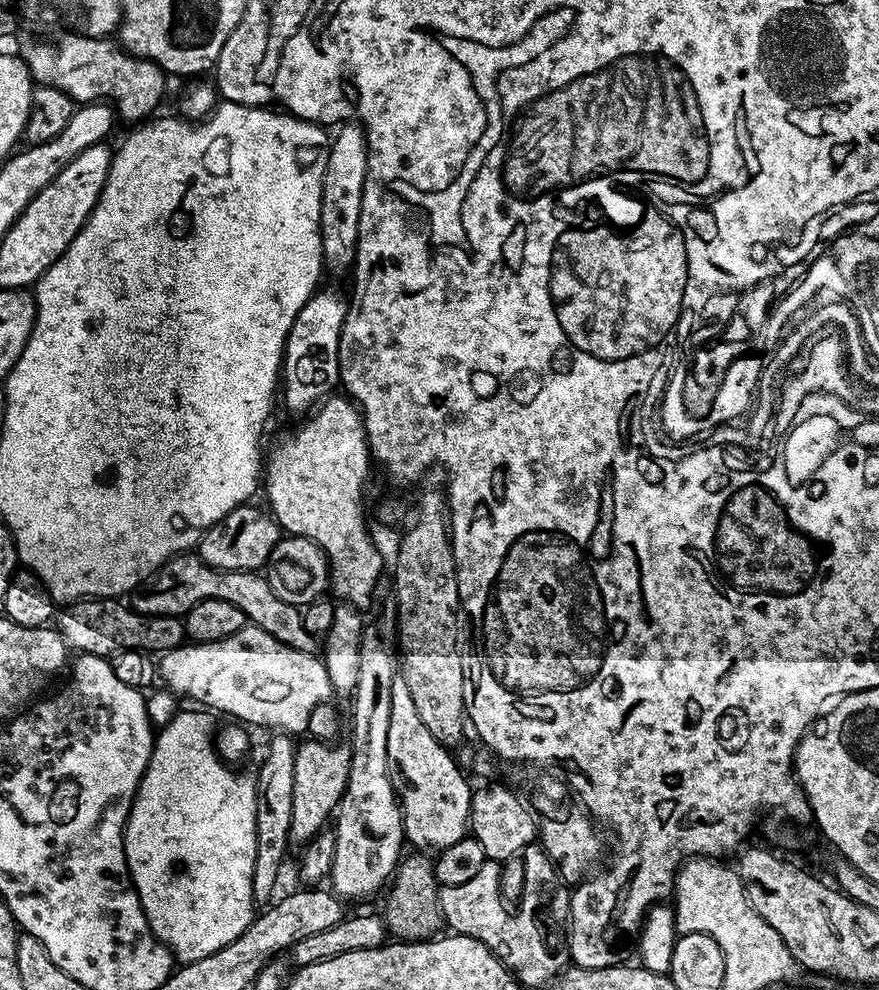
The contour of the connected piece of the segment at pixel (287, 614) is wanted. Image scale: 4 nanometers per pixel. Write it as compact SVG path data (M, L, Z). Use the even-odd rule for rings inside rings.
M181 554L161 564L143 584L132 589L130 607L143 616L183 617L198 602L203 600L225 600L244 612L249 625L266 630L278 642L294 650L315 653L318 648L317 637L310 634L304 625L304 612L297 605L283 601L276 590L271 588L267 575L255 572L218 571L206 566L199 554Z

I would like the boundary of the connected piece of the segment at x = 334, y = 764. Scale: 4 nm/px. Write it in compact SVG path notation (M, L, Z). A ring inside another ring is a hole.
M311 738L305 739L305 744L301 743L296 750L296 757L294 758L294 814L292 815L292 821L290 822L290 834L292 835L292 840L295 843L300 843L300 846L307 845L308 841L316 839L321 832L325 831L326 825L324 824L333 819L336 807L340 805L340 799L342 794L346 790L348 785L348 771L350 770L350 758L352 757L351 751L347 747L344 748L340 745L340 742L325 742L323 740L314 740Z

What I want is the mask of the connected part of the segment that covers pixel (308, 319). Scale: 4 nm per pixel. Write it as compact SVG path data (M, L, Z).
M317 290L312 297L298 310L294 322L288 331L288 340L284 343L284 362L282 365L282 396L292 412L308 414L324 403L329 396L337 391L340 384L340 335L346 322L349 301L340 292L323 292Z

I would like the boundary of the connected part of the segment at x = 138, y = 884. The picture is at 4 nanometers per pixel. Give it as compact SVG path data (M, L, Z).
M177 711L176 715L164 727L159 729L152 746L152 757L147 770L136 791L136 800L132 804L132 813L124 826L124 853L128 859L128 875L132 877L132 884L136 887L138 898L142 902L142 910L148 919L150 930L161 944L172 951L173 957L184 964L190 964L206 958L219 948L238 939L254 919L254 901L252 898L252 879L254 878L254 854L256 853L256 776L235 776L229 765L221 760L214 743L213 717L207 711L184 712Z

